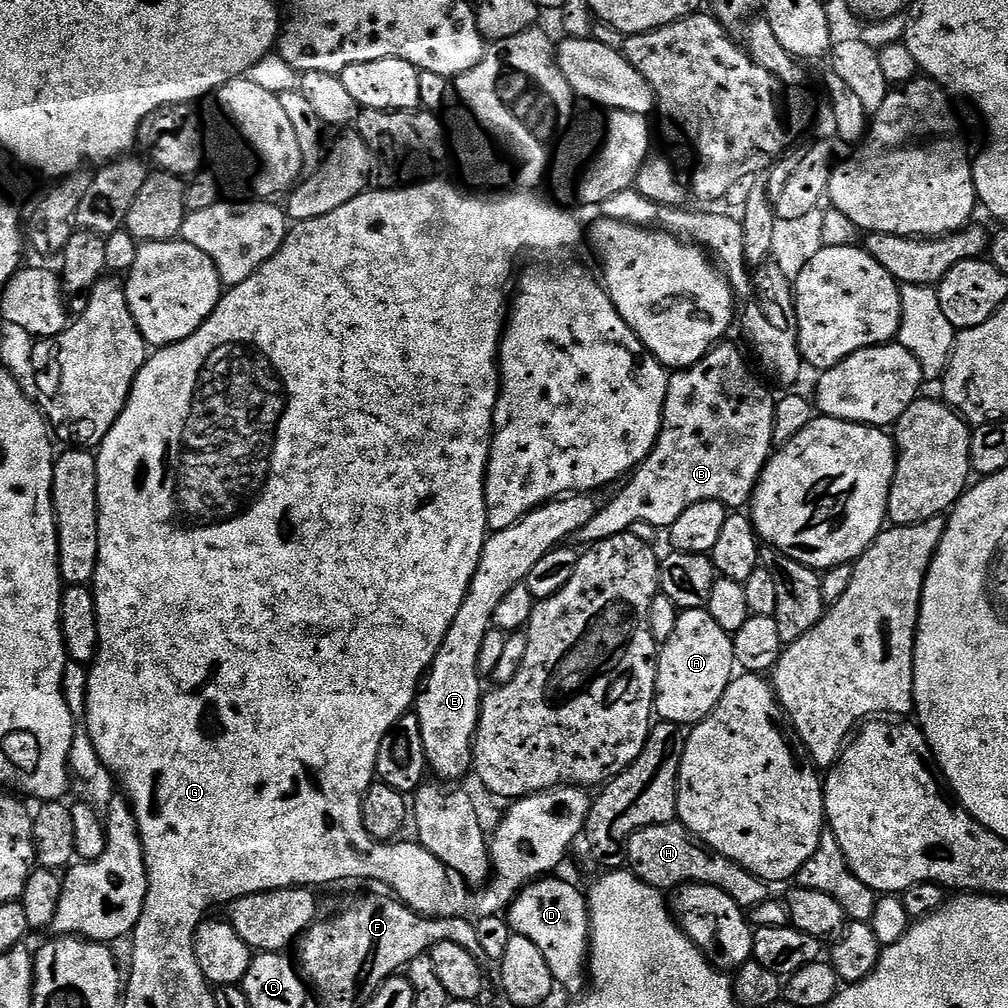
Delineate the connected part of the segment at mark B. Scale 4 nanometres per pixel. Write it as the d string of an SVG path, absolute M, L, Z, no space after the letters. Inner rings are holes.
M728 343L717 344L696 364L673 371L669 375L668 393L664 403L664 425L660 427L656 446L643 464L631 473L627 481L629 484L605 508L603 505L596 511L594 518L590 518L586 526L582 526L578 540L584 546L594 545L599 540L614 538L635 529L635 524L649 524L652 528L667 530L672 527L678 514L682 514L682 510L690 510L694 502L717 500L729 510L740 510L751 501L764 464L774 451L772 431L777 397L771 396L767 386L763 384L765 381L752 373L747 358Z

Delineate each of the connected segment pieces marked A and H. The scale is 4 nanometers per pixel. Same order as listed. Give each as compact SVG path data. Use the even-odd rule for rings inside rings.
M702 608L683 609L676 617L674 634L662 645L656 661L654 712L661 721L695 726L718 706L726 686L737 675L732 636Z
M679 822L650 824L647 828L639 828L628 837L627 848L627 867L652 888L676 890L686 884L709 884L730 894L730 898L734 898L734 902L738 902L738 906L745 910L758 907L768 896L769 885L765 881L703 844Z

